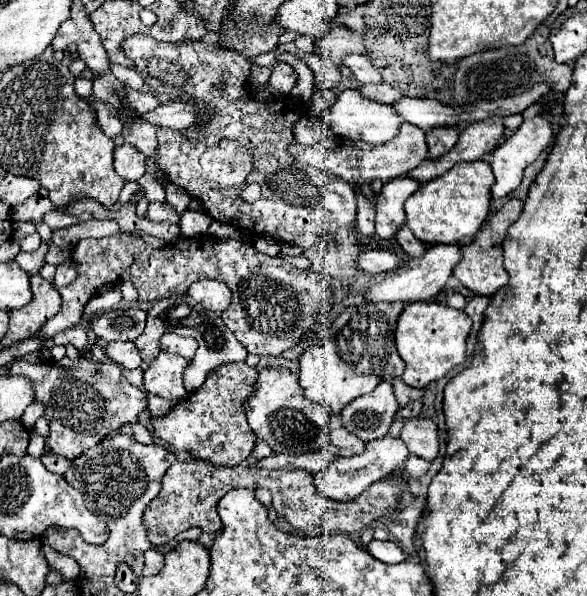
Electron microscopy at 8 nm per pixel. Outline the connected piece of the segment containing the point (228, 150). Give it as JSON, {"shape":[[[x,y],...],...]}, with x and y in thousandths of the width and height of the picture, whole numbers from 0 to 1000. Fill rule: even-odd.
{"shape":[[[221,60],[211,70],[215,94],[228,104],[235,114],[235,124],[245,131],[245,141],[262,154],[262,164],[279,174],[307,164],[296,148],[279,148],[266,131],[252,128],[245,121],[249,104],[256,94],[266,97],[286,97],[300,107],[307,107],[320,124],[320,141],[313,144],[310,161],[324,164],[327,178],[341,181],[344,201],[337,201],[330,211],[341,215],[348,225],[341,235],[320,235],[310,221],[296,221],[286,215],[269,215],[269,282],[279,285],[290,295],[290,305],[313,315],[327,332],[341,336],[348,352],[375,372],[385,376],[405,376],[409,383],[433,386],[446,396],[463,396],[474,406],[504,409],[511,416],[528,416],[549,393],[566,389],[579,379],[603,383],[606,376],[606,322],[603,312],[589,302],[569,295],[566,289],[552,289],[542,282],[532,282],[525,275],[514,275],[501,268],[491,258],[491,245],[501,238],[501,211],[518,195],[518,174],[501,168],[497,161],[470,161],[463,168],[443,168],[433,164],[422,151],[422,124],[429,114],[429,101],[405,91],[402,84],[378,81],[371,70],[348,70],[341,67],[320,67],[320,70],[266,70],[256,60]],[[426,305],[440,305],[446,312],[446,329],[433,342],[416,342],[402,326],[412,322],[412,315]]]}

